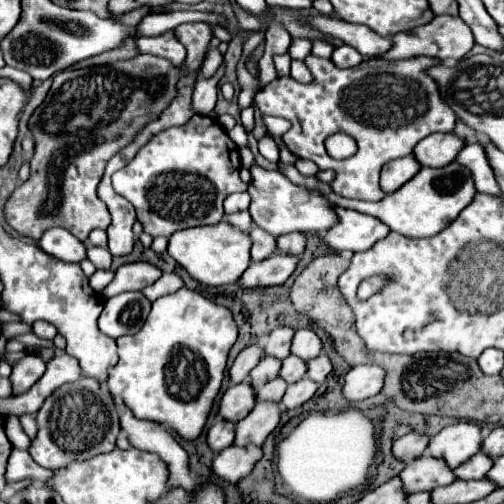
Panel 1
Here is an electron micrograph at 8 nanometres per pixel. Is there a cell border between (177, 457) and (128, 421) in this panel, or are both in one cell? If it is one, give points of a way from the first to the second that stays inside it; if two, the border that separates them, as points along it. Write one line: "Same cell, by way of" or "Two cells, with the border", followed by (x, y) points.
Same cell, by way of (153, 436)

